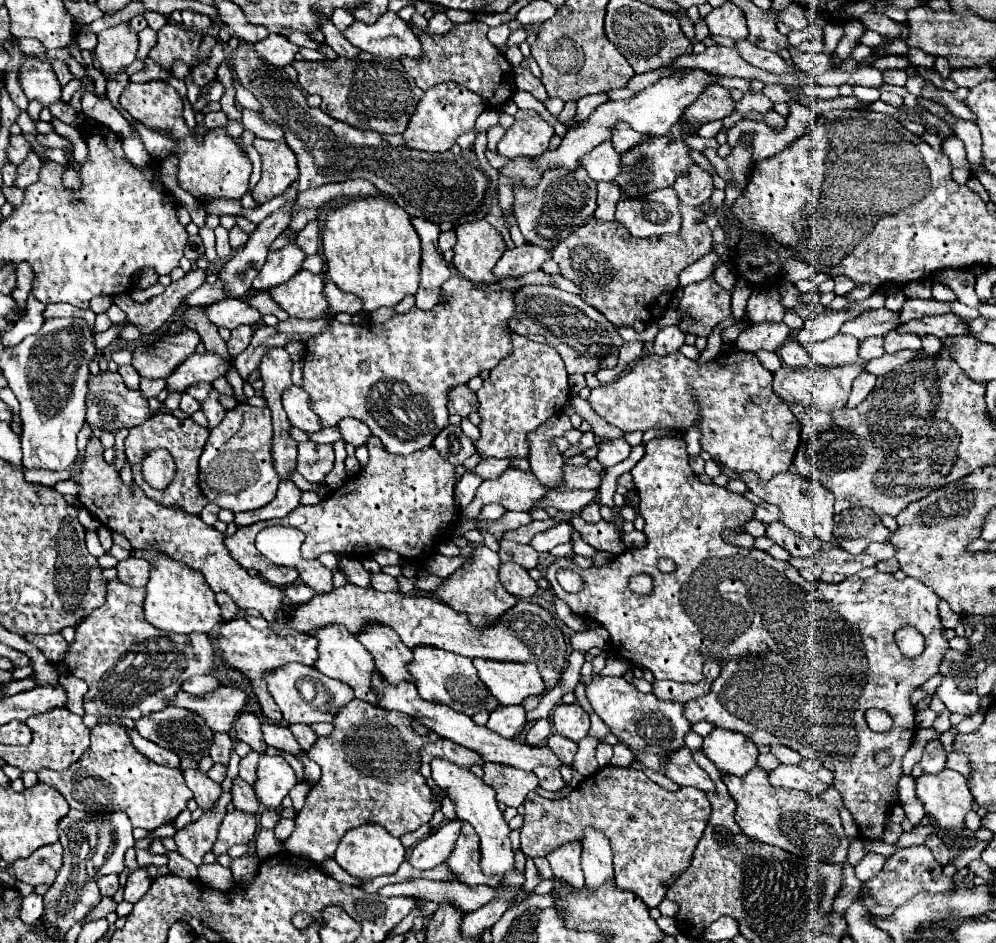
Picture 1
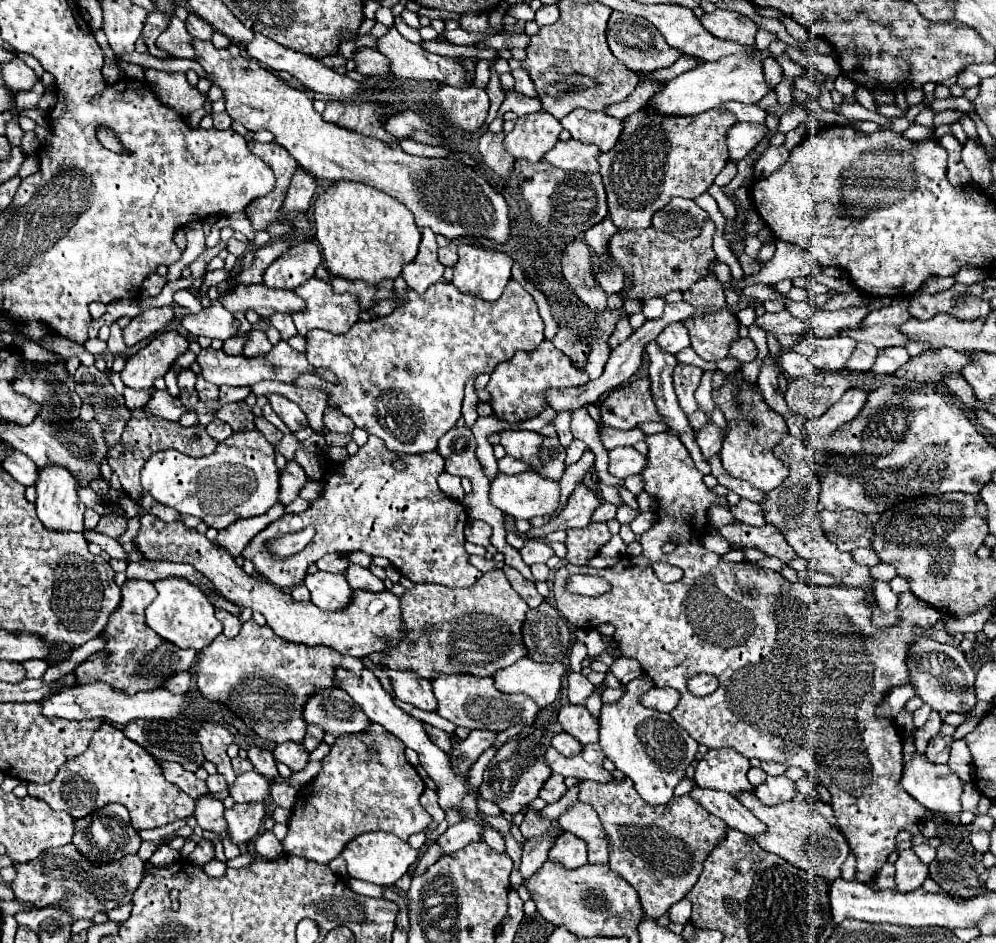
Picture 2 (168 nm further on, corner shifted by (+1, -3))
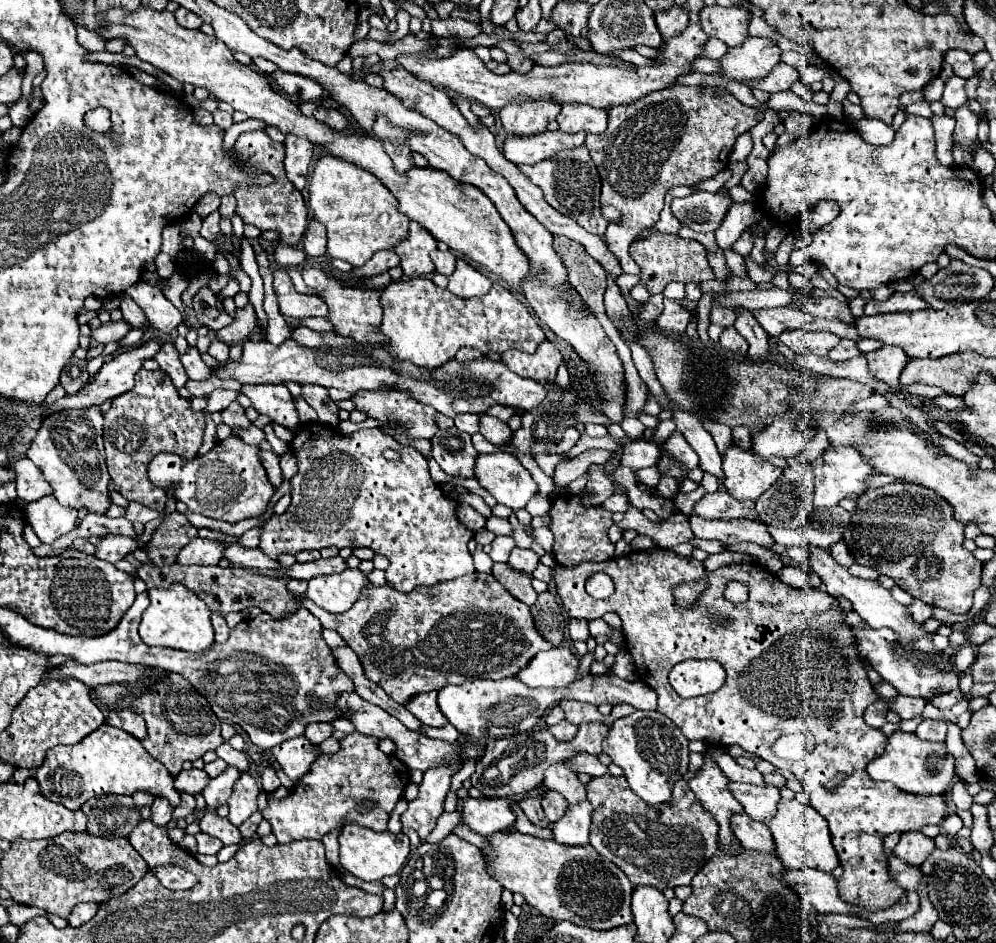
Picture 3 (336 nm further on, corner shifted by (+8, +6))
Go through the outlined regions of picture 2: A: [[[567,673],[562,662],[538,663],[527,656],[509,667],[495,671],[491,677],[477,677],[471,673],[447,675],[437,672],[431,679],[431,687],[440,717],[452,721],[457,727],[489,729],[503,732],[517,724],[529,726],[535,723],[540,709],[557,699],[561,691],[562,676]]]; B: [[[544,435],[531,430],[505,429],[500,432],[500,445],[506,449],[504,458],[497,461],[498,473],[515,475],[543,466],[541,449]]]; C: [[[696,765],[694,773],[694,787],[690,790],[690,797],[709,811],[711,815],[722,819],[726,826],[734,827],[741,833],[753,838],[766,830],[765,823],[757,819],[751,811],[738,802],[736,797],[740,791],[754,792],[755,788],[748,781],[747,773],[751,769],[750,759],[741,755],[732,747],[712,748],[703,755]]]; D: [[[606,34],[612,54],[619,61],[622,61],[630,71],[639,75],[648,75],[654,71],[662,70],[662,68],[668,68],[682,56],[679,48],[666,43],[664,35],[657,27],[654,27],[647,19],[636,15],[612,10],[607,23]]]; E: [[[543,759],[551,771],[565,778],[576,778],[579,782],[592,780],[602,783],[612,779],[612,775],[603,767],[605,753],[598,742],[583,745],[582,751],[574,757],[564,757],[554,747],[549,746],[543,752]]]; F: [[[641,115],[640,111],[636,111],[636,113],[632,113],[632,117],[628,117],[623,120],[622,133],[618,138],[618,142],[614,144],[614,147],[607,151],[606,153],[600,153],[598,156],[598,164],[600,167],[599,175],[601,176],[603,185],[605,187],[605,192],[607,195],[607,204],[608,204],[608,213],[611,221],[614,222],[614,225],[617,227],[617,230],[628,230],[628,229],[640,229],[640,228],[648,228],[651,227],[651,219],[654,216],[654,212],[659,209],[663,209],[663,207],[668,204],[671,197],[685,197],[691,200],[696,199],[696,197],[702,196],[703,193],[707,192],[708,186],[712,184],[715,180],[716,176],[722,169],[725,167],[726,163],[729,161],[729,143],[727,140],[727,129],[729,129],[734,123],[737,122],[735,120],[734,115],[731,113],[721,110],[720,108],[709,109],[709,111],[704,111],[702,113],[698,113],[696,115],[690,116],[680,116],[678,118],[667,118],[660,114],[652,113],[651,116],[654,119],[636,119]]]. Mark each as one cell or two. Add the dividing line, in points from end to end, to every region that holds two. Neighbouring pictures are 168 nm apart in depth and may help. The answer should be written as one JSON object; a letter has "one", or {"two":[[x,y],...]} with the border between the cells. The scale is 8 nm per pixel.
{"A":{"two":[[491,677],[493,684],[499,690],[509,694],[523,693],[539,709]]},"B":{"two":[[507,455],[510,454],[533,468]]},"C":{"two":[[695,783],[704,787],[725,790],[735,797]]},"D":"one","E":"one","F":"one"}

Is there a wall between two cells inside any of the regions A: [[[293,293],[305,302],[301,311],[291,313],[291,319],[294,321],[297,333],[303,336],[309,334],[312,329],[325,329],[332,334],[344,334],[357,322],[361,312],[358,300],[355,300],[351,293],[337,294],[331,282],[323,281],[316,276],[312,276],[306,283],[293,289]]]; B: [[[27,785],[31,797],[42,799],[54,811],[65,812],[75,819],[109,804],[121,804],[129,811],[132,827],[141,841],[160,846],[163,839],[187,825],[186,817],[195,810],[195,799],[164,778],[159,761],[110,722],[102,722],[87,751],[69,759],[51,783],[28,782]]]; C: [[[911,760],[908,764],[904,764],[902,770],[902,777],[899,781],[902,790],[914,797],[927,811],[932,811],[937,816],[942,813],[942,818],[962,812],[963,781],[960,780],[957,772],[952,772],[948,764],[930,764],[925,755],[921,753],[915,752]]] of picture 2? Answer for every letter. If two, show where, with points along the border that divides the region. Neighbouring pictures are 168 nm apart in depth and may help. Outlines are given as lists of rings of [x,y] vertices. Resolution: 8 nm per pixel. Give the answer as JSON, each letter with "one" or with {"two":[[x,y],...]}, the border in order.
{"A":"one","B":{"two":[[184,819],[181,818],[161,826],[142,828],[137,831]]},"C":"one"}

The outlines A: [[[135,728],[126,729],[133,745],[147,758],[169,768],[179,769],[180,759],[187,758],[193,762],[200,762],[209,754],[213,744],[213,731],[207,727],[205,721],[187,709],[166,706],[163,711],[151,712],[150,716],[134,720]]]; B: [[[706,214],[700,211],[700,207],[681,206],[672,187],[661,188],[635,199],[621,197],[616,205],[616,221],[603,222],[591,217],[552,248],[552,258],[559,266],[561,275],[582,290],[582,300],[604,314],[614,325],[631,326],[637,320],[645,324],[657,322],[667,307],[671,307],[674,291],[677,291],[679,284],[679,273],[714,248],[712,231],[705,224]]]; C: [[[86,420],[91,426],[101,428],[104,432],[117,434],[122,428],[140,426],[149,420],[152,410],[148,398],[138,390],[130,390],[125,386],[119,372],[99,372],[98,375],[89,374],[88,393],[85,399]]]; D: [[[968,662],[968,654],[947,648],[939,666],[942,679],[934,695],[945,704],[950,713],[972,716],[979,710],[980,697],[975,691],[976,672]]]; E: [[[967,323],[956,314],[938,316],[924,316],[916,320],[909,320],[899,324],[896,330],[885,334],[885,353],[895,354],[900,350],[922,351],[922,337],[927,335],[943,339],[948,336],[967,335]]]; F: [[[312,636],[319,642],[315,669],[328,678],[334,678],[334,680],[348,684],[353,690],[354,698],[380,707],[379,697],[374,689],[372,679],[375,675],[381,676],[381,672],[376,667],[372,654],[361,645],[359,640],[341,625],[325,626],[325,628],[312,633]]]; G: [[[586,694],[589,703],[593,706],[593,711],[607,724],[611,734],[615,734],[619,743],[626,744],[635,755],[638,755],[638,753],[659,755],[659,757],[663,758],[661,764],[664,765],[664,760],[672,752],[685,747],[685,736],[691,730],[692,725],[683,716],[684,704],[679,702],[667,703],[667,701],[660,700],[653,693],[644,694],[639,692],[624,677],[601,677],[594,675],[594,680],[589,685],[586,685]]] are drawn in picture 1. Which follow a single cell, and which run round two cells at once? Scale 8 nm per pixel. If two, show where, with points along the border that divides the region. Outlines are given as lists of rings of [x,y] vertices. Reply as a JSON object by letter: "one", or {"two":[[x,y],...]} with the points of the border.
{"A":{"two":[[133,729],[143,738],[169,749],[179,759]]},"B":{"two":[[681,206],[681,224],[679,230],[674,233],[639,237],[632,235],[615,221]]},"C":"one","D":"one","E":{"two":[[896,331],[914,333],[921,337]]},"F":"one","G":"one"}

